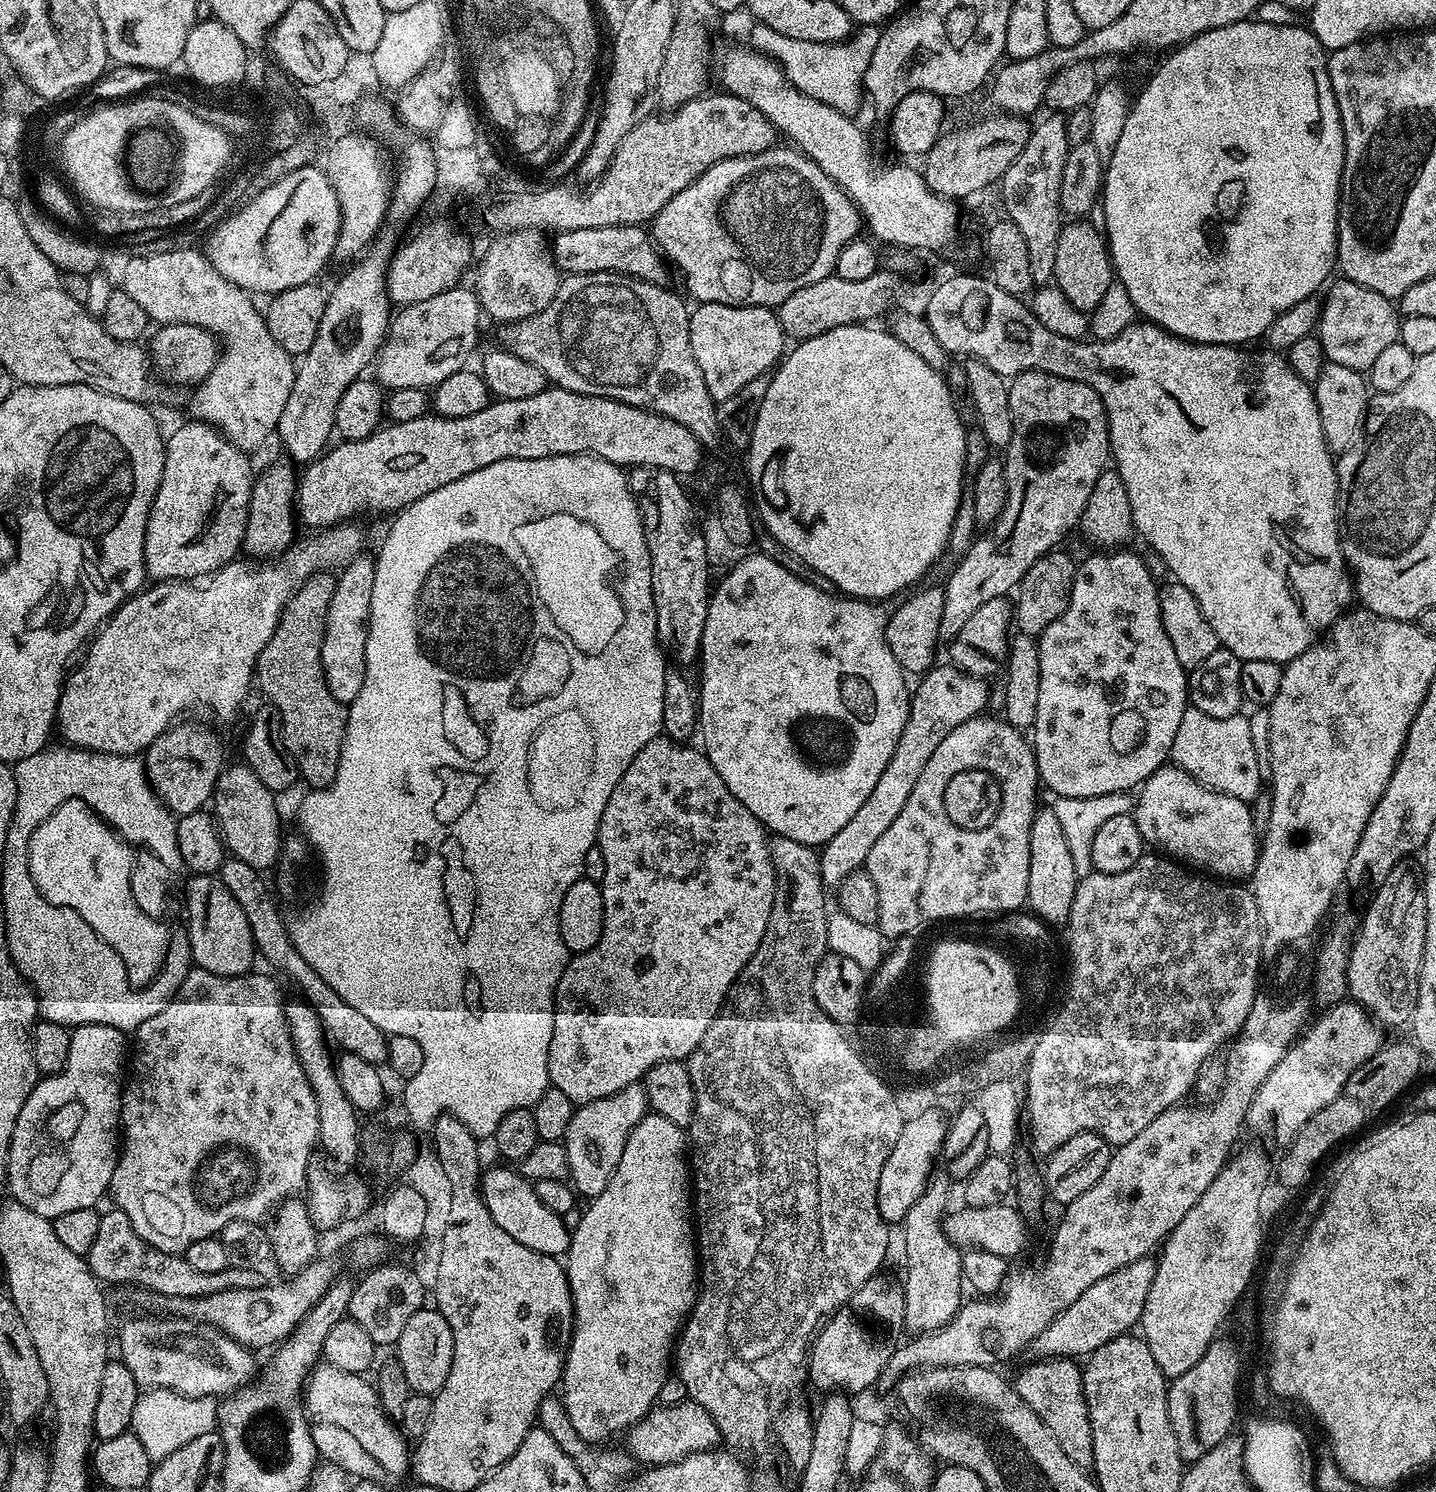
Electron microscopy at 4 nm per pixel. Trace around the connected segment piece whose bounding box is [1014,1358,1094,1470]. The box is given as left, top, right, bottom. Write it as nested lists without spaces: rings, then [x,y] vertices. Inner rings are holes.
[[[1037,1359],[1028,1364],[1014,1379],[1016,1393],[1042,1418],[1042,1422],[1058,1438],[1058,1446],[1070,1462],[1088,1470],[1094,1465],[1094,1438],[1090,1430],[1090,1414],[1084,1397],[1082,1368],[1075,1359]],[[1077,1364],[1077,1365],[1076,1365]]]

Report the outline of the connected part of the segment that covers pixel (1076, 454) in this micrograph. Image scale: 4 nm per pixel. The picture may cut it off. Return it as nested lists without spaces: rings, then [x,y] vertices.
[[[1023,372],[1021,376],[1011,377],[1008,393],[1010,414],[1014,418],[1014,434],[1003,457],[1004,477],[1008,487],[1006,506],[991,529],[993,532],[988,544],[992,552],[970,549],[961,558],[960,565],[949,574],[948,584],[943,585],[940,635],[944,638],[959,636],[962,626],[966,626],[970,614],[974,614],[978,606],[999,596],[1007,597],[1013,590],[1019,589],[1020,579],[1026,570],[1030,570],[1030,566],[1034,566],[1034,562],[1038,562],[1042,556],[1047,556],[1057,546],[1063,545],[1060,543],[1079,525],[1098,476],[1110,464],[1108,415],[1100,396],[1089,384],[1068,376],[1053,376],[1050,372]]]

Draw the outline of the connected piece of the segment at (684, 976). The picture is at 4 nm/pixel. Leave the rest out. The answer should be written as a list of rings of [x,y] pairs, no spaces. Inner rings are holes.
[[[668,735],[655,736],[630,762],[626,774],[614,786],[606,810],[602,810],[600,829],[596,831],[596,842],[602,850],[606,862],[606,874],[598,881],[604,899],[604,929],[602,938],[590,950],[575,953],[564,967],[562,978],[556,987],[556,1009],[554,1010],[554,1034],[550,1038],[548,1051],[548,1079],[551,1087],[562,1090],[566,1098],[579,1106],[595,1100],[618,1094],[631,1084],[640,1084],[652,1067],[671,1060],[687,1061],[688,1057],[700,1047],[706,1030],[720,1015],[732,985],[740,976],[741,970],[750,962],[754,950],[762,942],[768,929],[772,907],[776,905],[776,875],[768,849],[769,833],[734,794],[722,782],[718,770],[709,762],[703,751],[690,748],[687,743],[676,743]]]

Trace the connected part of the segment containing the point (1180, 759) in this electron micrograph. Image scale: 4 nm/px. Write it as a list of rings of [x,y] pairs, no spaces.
[[[1190,706],[1182,714],[1178,734],[1174,734],[1170,760],[1175,767],[1190,773],[1199,784],[1227,796],[1251,802],[1262,791],[1258,754],[1254,754],[1247,715],[1210,718],[1210,714],[1202,714],[1202,710]]]

